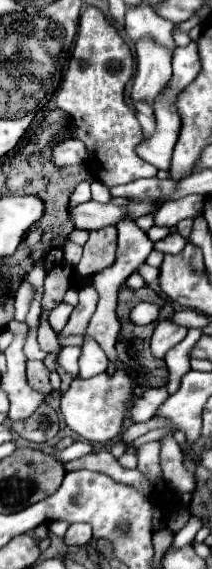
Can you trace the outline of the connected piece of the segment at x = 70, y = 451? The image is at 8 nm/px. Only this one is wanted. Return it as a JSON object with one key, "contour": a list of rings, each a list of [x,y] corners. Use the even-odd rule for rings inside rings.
{"contour":[[[75,441],[71,447],[67,447],[67,449],[63,449],[63,451],[55,451],[53,447],[43,447],[43,453],[51,453],[51,455],[55,455],[59,461],[67,463],[67,461],[71,461],[71,459],[79,459],[79,457],[83,457],[83,455],[93,453],[93,445],[87,443],[87,441]]]}

